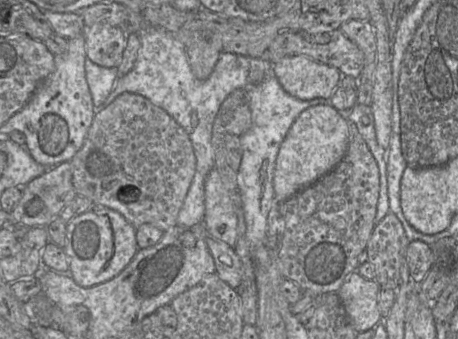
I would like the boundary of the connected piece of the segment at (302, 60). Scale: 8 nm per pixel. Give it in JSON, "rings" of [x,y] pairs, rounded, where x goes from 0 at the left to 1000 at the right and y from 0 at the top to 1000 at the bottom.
{"rings":[[[662,162],[627,165],[592,192],[614,257],[655,295],[718,292],[747,218],[731,198]]]}

